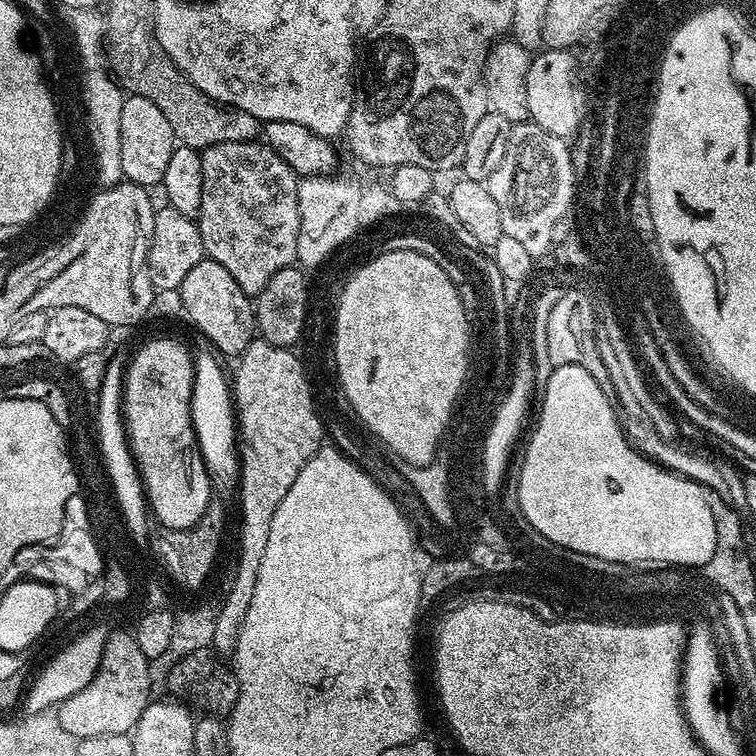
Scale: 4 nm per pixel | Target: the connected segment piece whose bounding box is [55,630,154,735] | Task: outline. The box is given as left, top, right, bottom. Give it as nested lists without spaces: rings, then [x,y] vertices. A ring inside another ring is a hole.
[[[109,631],[102,650],[102,662],[96,677],[78,694],[70,694],[55,709],[58,722],[69,732],[80,735],[131,733],[153,699],[154,685],[150,678],[149,661],[138,647],[138,642],[126,631]]]

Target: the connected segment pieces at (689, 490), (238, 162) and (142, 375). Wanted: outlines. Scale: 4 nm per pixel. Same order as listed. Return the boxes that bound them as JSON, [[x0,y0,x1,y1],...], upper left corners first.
[[517,364,716,566],[198,140,300,298],[128,340,214,529]]

